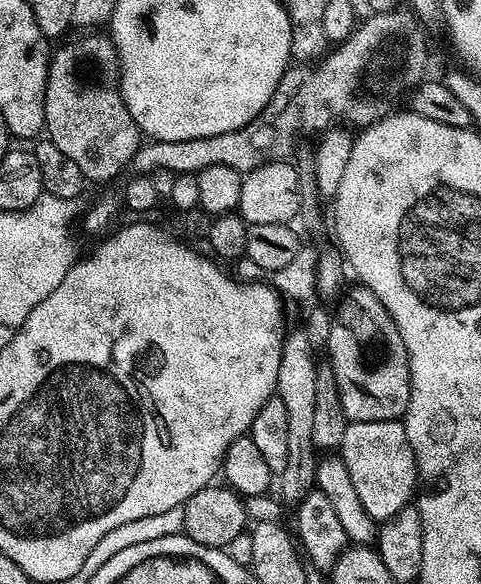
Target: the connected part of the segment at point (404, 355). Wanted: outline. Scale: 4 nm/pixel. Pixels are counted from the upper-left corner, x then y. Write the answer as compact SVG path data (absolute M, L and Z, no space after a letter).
M354 285L349 291L350 288L337 304L337 321L331 325L331 336L326 347L328 361L336 377L336 389L340 389L340 405L344 405L346 418L352 423L401 420L410 400L410 362L408 349L404 349L404 337L400 337L400 329L396 329L388 309L384 309L376 293L361 285Z

